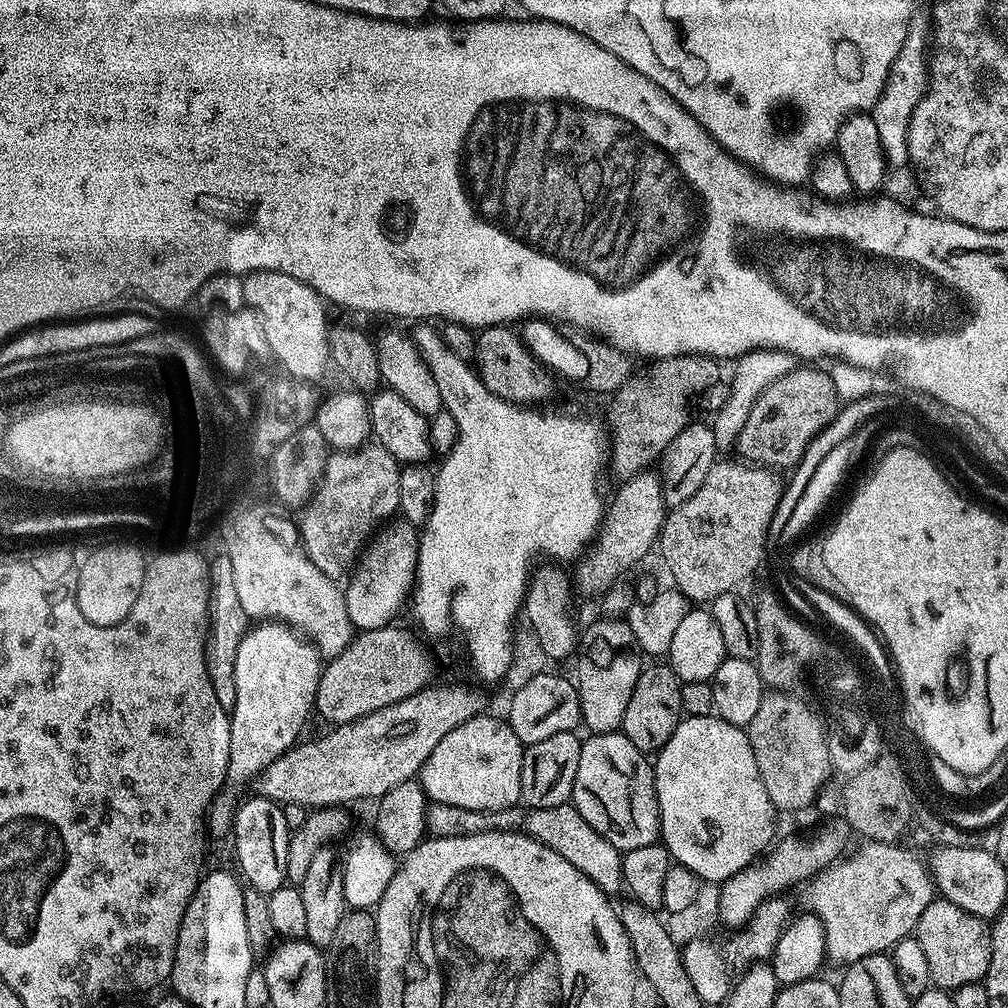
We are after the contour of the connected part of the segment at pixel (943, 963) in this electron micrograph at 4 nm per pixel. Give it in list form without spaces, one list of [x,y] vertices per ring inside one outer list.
[[[943,898],[933,899],[922,918],[918,918],[914,939],[926,953],[926,963],[930,966],[930,978],[937,988],[954,990],[958,986],[975,984],[988,975],[992,957],[992,929],[989,921],[981,916],[962,910]]]

